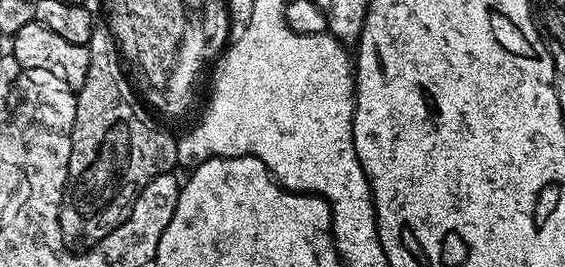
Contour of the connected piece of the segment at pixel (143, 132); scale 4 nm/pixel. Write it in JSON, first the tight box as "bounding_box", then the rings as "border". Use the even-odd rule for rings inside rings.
{"bounding_box":[59,24,178,251],"border":[[[95,24],[88,46],[88,75],[84,79],[84,87],[76,91],[78,102],[70,136],[66,192],[62,199],[62,209],[59,211],[62,240],[74,251],[93,249],[98,241],[120,227],[129,216],[131,205],[140,195],[142,188],[152,179],[156,179],[156,175],[164,175],[178,165],[178,142],[175,134],[161,129],[152,118],[145,117],[132,105],[130,85],[122,74],[123,61],[120,44],[108,25]]]}

